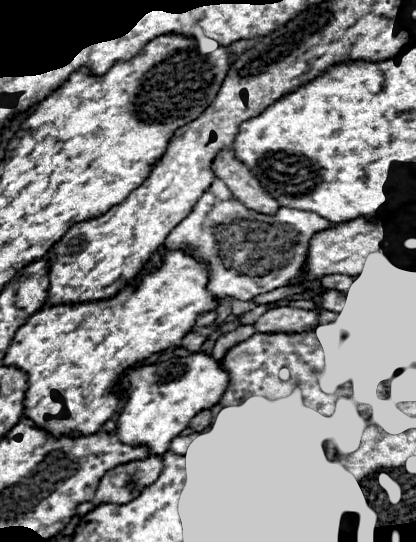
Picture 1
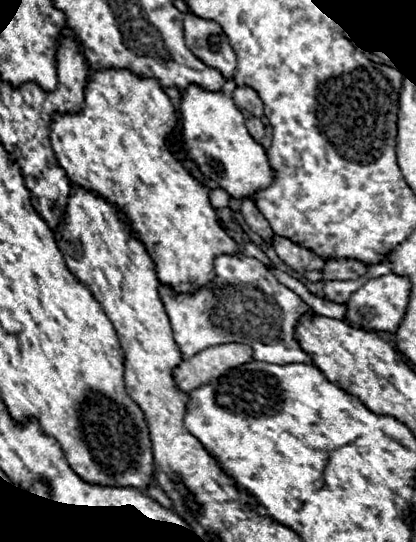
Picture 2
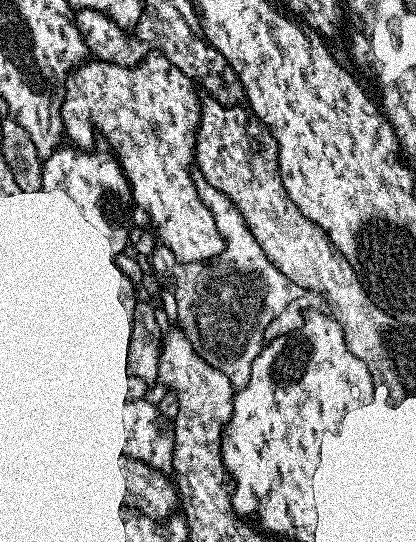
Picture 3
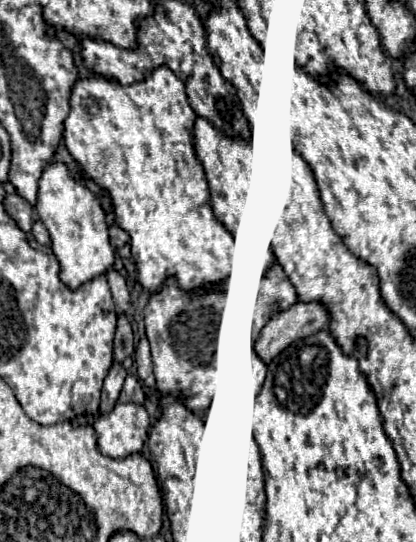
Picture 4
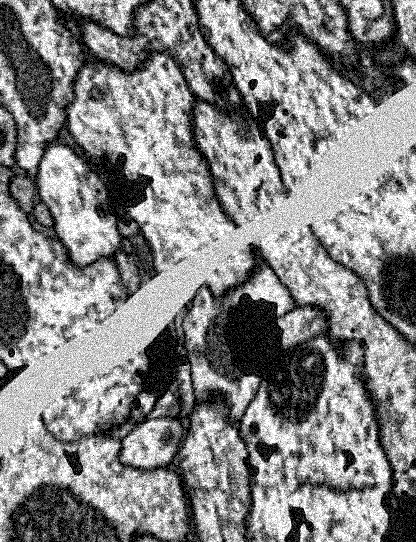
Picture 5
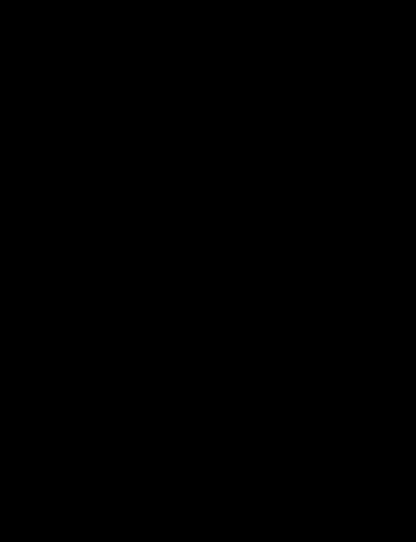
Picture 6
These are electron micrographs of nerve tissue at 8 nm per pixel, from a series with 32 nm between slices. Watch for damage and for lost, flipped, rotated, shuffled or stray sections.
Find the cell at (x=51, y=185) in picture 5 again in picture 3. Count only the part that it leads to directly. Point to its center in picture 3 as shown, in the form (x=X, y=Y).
(x=86, y=192)

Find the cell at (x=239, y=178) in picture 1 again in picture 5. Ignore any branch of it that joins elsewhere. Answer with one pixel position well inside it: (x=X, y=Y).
(x=294, y=328)

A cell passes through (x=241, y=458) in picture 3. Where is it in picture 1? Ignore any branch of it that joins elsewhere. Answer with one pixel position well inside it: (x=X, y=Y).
(x=369, y=136)

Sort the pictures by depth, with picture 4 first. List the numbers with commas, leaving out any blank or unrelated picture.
4, 5, 2, 1, 3

